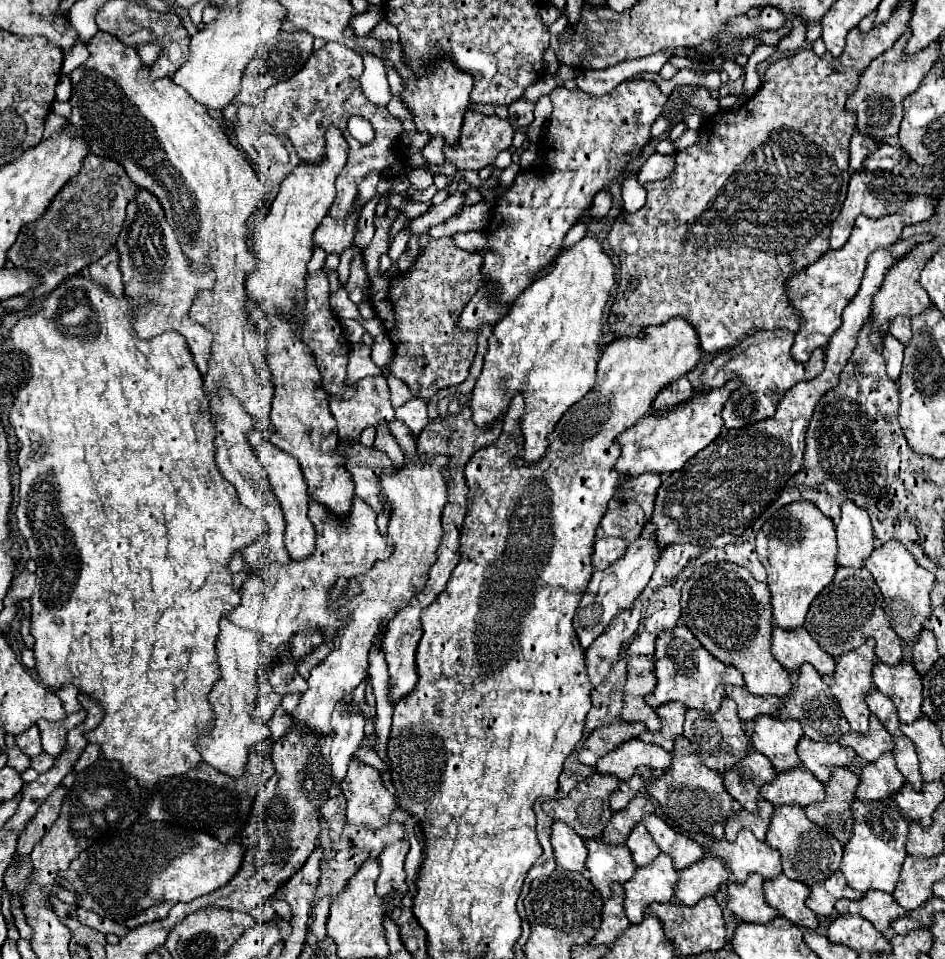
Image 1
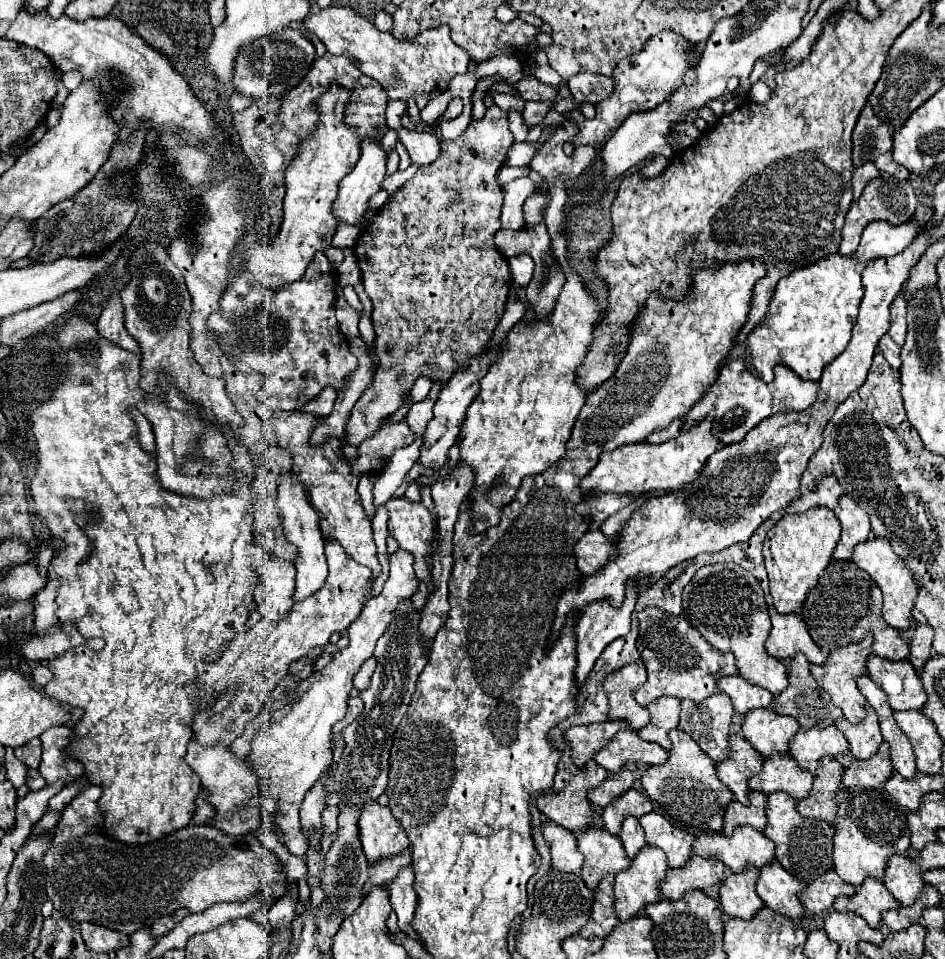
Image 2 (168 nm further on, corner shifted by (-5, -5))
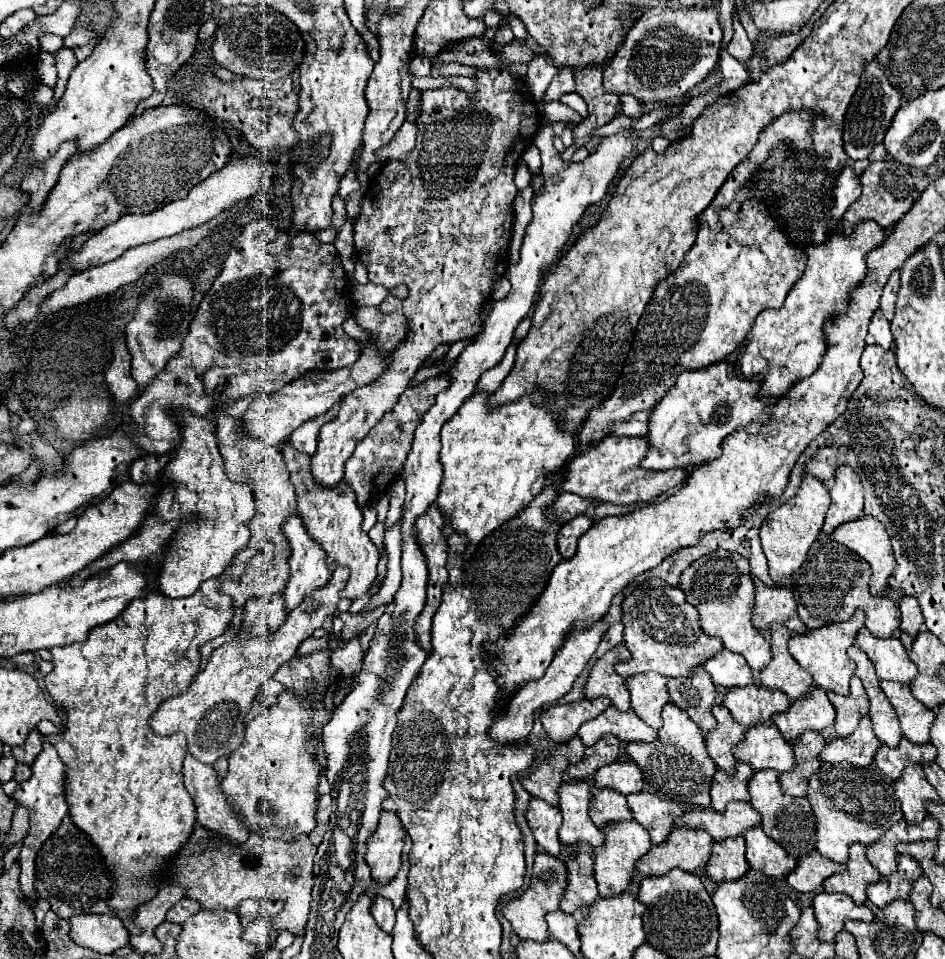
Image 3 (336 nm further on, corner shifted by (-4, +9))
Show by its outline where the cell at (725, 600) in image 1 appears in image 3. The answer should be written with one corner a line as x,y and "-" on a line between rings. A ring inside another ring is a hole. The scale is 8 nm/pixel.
726,550
710,552
694,560
682,572
680,590
686,594
686,600
698,608
700,626
704,632
720,638
730,652
742,654
754,672
762,672
770,664
772,656
770,642
752,626
756,590
750,574
750,564
746,558

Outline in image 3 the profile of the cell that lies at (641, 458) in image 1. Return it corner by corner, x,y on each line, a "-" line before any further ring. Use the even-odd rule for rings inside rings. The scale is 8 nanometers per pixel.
606,436
594,448
584,454
574,454
566,464
566,480
560,490
572,492
586,498
596,498
598,502
614,504
634,504
656,498
658,494
682,484
688,476
688,468
668,468
668,470
648,470
640,462
648,454
648,438
628,438
628,436

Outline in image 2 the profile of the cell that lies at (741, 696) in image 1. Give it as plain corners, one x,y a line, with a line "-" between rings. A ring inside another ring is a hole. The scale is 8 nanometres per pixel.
737,674
719,678
717,688
731,698
733,708
741,714
755,710
755,708
771,708
773,700
775,700
775,696
771,692
747,682
743,676
737,676

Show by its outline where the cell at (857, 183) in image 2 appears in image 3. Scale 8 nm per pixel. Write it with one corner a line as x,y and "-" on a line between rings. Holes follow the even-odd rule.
846,166
840,178
836,180
836,208
834,208
834,220
836,226
846,212
846,208
860,196
860,176
854,172
852,166

